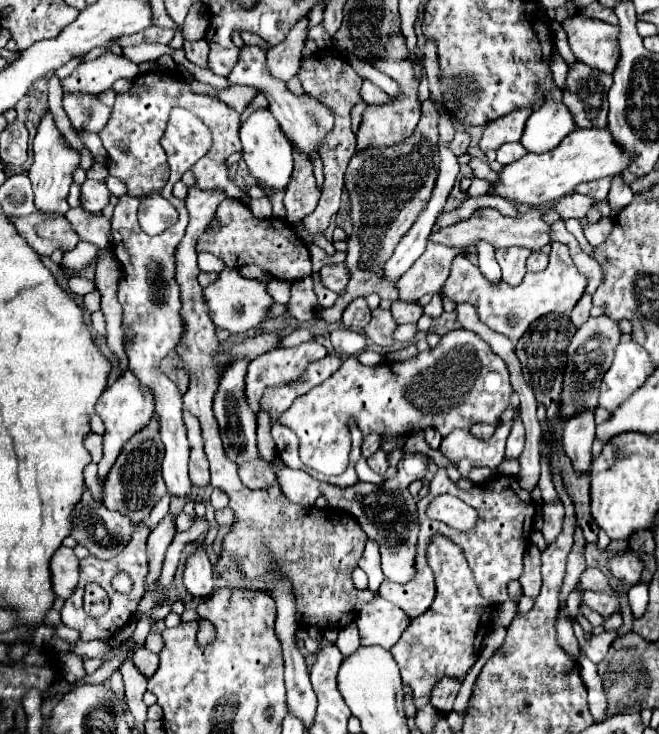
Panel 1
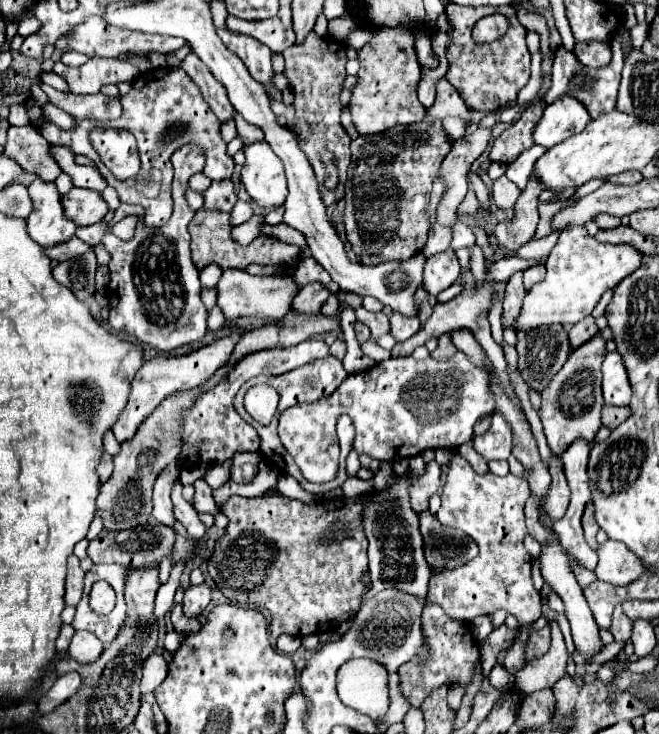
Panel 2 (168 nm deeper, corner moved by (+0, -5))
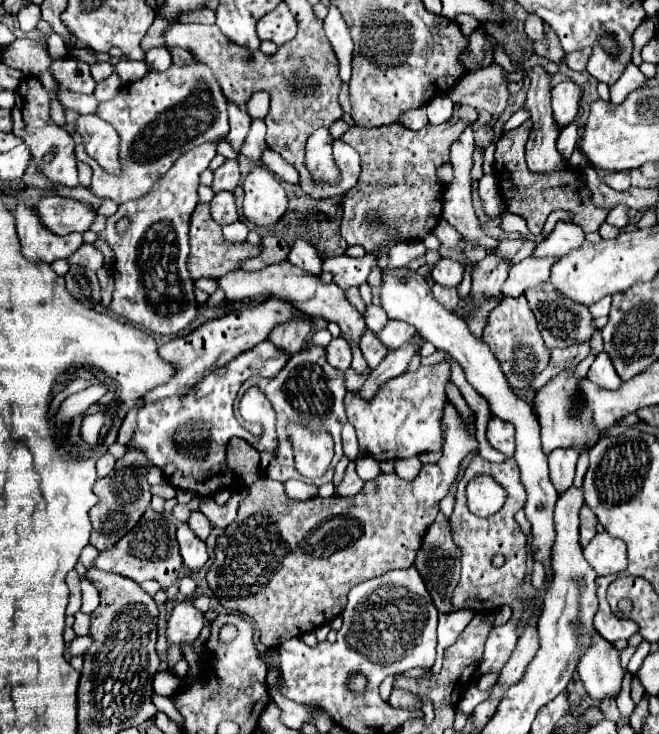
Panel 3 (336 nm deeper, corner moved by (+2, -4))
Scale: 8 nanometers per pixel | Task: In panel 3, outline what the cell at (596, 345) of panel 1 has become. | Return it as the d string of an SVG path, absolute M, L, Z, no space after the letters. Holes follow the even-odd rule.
M575 366L559 372L553 376L537 394L533 400L533 408L537 410L539 426L541 426L541 444L545 454L549 454L555 448L575 448L579 454L587 450L587 444L597 442L601 438L599 428L593 422L593 412L587 404L579 400L579 386L585 378L575 376Z

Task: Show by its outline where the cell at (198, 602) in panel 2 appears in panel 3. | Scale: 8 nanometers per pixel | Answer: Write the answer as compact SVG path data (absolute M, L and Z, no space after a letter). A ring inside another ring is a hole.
M193 600L177 602L171 618L167 622L167 640L173 644L197 640L201 628L205 626L205 616L193 606Z

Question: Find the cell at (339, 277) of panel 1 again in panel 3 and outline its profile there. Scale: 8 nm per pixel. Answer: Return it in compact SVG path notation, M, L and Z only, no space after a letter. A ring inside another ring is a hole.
M295 316L295 318L289 318L287 322L277 324L271 330L269 340L273 344L277 344L277 348L283 348L289 352L299 352L307 340L311 328L313 328L313 318Z

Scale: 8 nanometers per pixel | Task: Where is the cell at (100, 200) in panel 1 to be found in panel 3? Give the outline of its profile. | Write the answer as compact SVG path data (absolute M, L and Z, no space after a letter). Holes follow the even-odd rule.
M43 196L37 202L37 212L45 226L55 234L71 234L71 232L85 232L89 230L91 222L95 220L97 212L79 200L65 198L65 196Z

